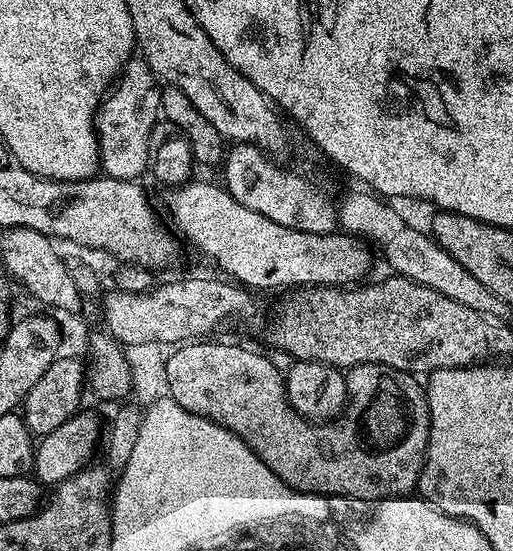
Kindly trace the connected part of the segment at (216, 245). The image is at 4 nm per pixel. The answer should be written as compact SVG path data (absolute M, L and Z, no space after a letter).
M190 180L184 184L177 184L172 187L173 190L169 194L169 214L173 217L173 222L177 225L175 227L176 233L182 239L186 238L199 253L205 258L210 258L215 265L218 266L222 275L228 276L232 281L246 287L257 290L277 290L280 286L289 286L285 288L304 288L306 286L340 286L344 287L346 284L356 283L369 270L369 250L370 247L366 245L360 238L354 238L353 235L344 232L334 232L332 234L316 234L315 232L299 232L295 228L287 228L283 224L275 224L275 220L267 220L267 216L263 216L259 212L255 212L251 208L243 208L243 204L239 204L239 200L235 200L229 195L228 190L224 185L213 182L196 182Z

